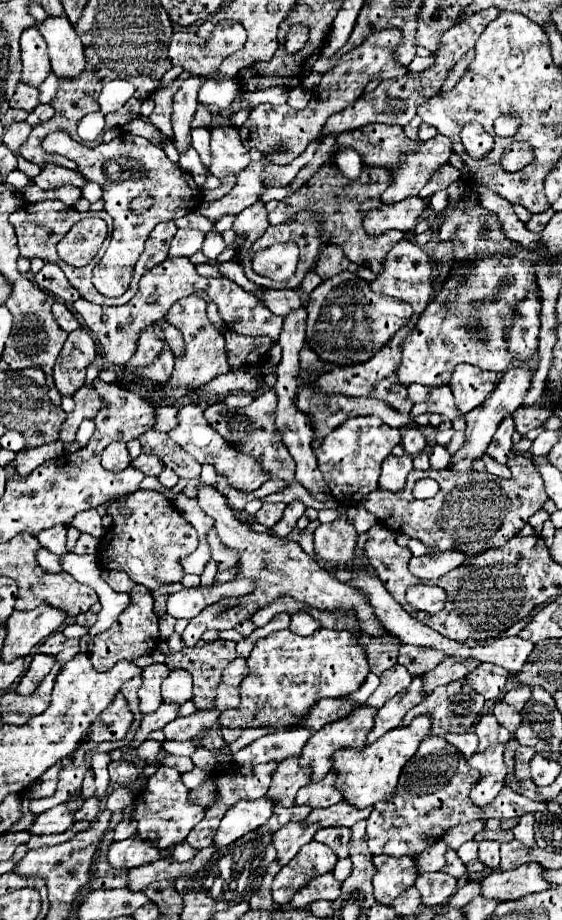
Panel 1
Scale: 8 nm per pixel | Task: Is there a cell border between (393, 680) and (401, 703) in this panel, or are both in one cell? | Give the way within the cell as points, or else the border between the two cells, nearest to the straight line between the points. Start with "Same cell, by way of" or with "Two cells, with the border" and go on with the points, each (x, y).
Two cells, with the border (377, 709), (382, 708), (396, 694), (405, 692), (412, 683), (413, 677)

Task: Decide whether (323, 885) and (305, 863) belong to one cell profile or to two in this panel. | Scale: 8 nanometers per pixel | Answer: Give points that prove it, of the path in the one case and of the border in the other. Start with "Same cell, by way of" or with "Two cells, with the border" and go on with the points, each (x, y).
Two cells, with the border (288, 906), (294, 894), (301, 890), (312, 878), (333, 872)

